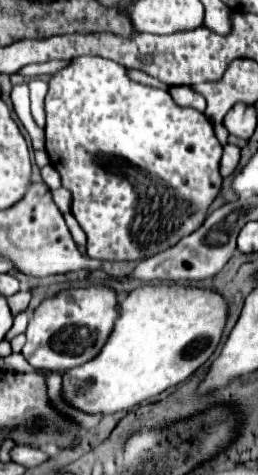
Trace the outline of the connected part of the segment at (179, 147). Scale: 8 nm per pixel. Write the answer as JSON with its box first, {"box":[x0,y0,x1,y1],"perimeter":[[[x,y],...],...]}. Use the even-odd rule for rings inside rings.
{"box":[46,55,222,261],"perimeter":[[[96,55],[76,57],[50,77],[46,153],[62,177],[62,187],[72,191],[72,215],[88,237],[88,257],[102,261],[146,259],[176,245],[202,225],[206,209],[222,185],[218,173],[222,145],[204,113],[180,107],[168,89],[138,83],[128,77],[126,67]]]}

